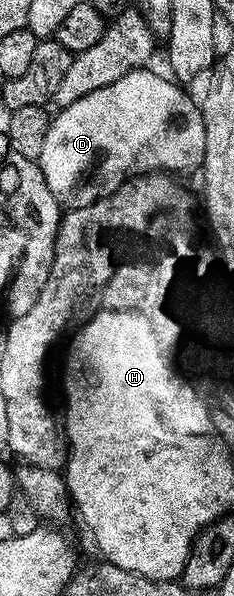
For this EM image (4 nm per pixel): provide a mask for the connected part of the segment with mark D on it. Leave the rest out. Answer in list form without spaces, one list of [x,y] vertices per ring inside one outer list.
[[[152,67],[136,68],[114,83],[63,106],[60,114],[52,117],[38,162],[40,175],[46,179],[46,187],[56,196],[57,202],[68,209],[81,209],[101,197],[109,197],[133,175],[157,171],[177,175],[187,169],[199,170],[206,151],[204,115],[201,106],[197,102],[195,105],[179,88],[183,89],[175,80],[167,81],[162,74],[155,73]]]

